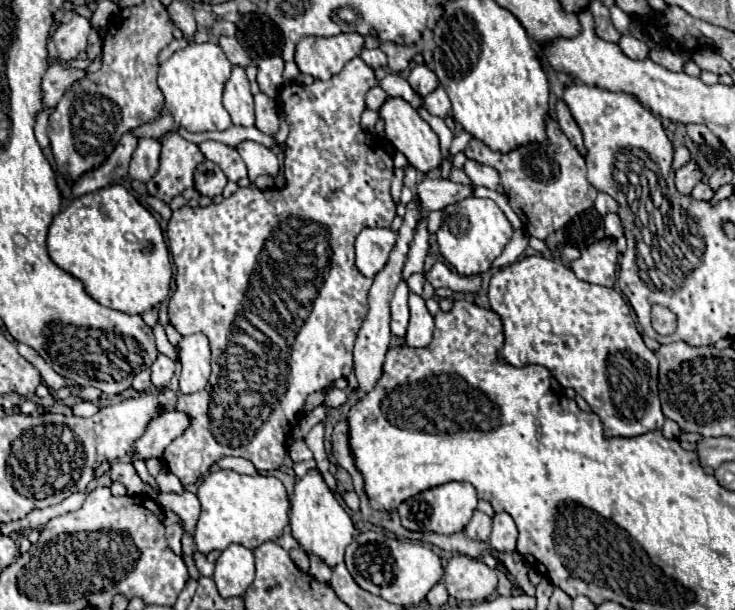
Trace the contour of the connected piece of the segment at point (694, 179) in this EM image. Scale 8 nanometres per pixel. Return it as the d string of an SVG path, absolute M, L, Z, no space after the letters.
M696 160L688 162L684 168L680 168L676 174L674 174L674 180L676 180L676 190L680 194L690 194L692 188L702 180L702 168Z

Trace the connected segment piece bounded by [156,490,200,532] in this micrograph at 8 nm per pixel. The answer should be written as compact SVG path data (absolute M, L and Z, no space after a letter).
M188 490L180 492L180 494L176 494L176 492L160 492L156 502L160 506L164 506L166 510L176 512L184 520L184 528L188 532L194 532L194 524L196 524L198 516L200 516L200 502L198 502L196 494L192 494Z

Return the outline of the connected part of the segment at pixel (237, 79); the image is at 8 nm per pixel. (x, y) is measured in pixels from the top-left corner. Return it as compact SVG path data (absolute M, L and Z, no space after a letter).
M242 66L232 68L232 74L224 84L222 104L234 124L254 126L254 100L250 94L250 82Z

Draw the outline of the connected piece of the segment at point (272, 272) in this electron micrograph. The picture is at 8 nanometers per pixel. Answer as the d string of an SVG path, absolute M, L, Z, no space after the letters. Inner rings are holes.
M358 56L354 60L350 60L342 72L338 72L336 76L332 76L330 80L314 80L310 86L302 86L298 82L290 82L286 86L282 86L282 90L276 96L276 102L280 102L280 110L284 110L284 120L290 126L290 134L286 140L286 148L284 148L284 176L286 176L286 186L276 190L260 190L256 188L256 184L250 184L246 188L238 188L236 194L232 194L230 198L222 200L220 204L210 204L206 208L194 210L190 206L182 206L180 210L172 212L172 218L168 220L168 248L172 252L172 260L176 264L176 290L172 292L170 300L168 300L168 318L170 324L180 332L180 334L194 334L194 332L202 332L208 336L210 340L210 348L212 348L212 376L208 380L208 388L206 388L206 396L204 400L198 400L194 406L188 404L190 396L180 396L176 408L188 412L194 420L190 424L190 428L178 436L168 450L164 452L164 464L168 470L172 470L180 482L186 484L196 484L200 476L204 476L212 464L216 464L216 460L224 458L224 456L242 456L246 460L250 460L256 470L276 470L282 466L284 456L288 452L288 438L294 430L294 426L298 424L298 416L304 410L306 398L312 392L318 392L326 386L330 386L334 380L342 378L342 376L350 376L354 370L352 364L352 346L356 340L356 334L368 314L368 290L372 286L372 280L362 276L354 264L354 240L360 234L362 228L388 228L396 216L396 202L390 196L390 180L394 178L394 162L392 156L384 152L384 148L380 146L380 142L376 140L376 136L364 132L360 128L360 116L366 110L366 92L376 86L376 76L374 70L360 60ZM248 390L252 390L252 404L246 404L244 394L250 394Z

